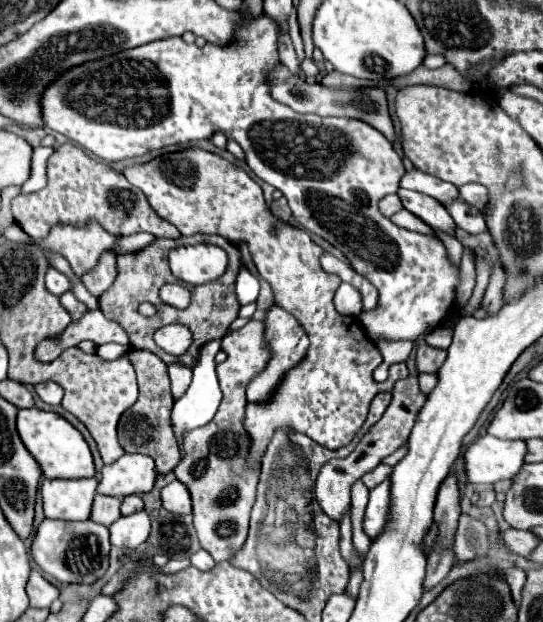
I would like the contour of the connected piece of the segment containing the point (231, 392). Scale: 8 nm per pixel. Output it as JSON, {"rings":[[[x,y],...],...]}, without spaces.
{"rings":[[[250,320],[240,330],[230,332],[222,340],[222,350],[228,354],[226,362],[216,366],[218,382],[224,392],[222,404],[210,424],[184,434],[184,458],[174,468],[176,478],[190,490],[198,540],[216,562],[230,560],[244,546],[250,510],[256,498],[260,462],[254,462],[248,468],[252,440],[248,440],[244,428],[244,408],[248,404],[246,386],[266,368],[272,354],[264,338],[264,322]]]}

